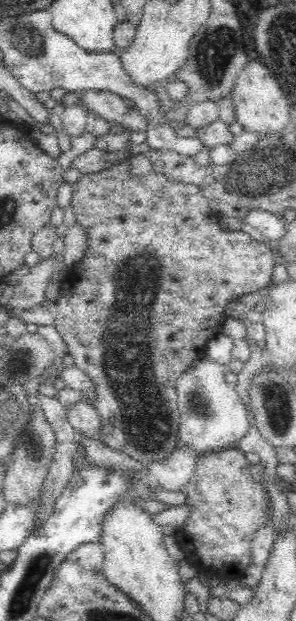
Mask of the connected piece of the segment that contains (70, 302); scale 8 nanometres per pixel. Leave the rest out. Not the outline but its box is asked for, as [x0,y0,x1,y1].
[18,162,277,463]

